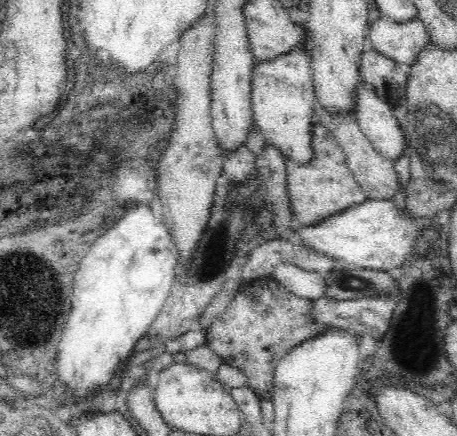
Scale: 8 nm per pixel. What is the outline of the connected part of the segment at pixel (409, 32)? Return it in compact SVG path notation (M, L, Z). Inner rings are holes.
M381 16L369 23L366 31L368 47L396 63L414 63L421 49L431 44L427 27L417 18L398 23Z

